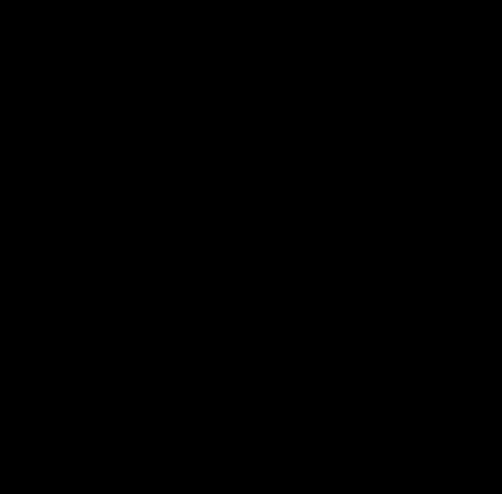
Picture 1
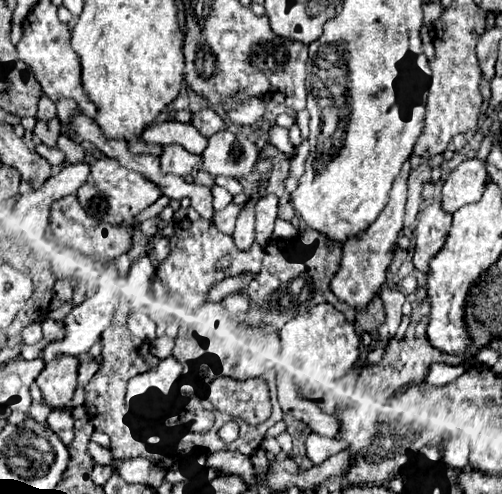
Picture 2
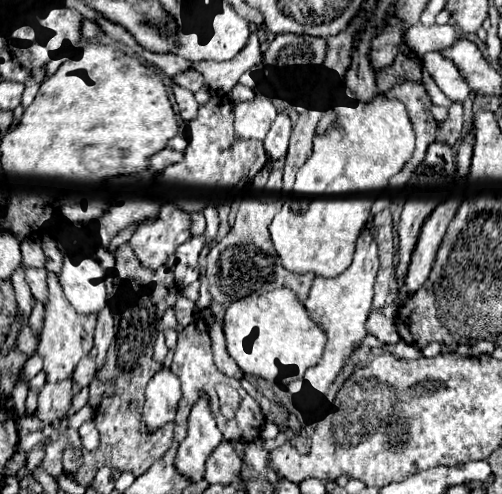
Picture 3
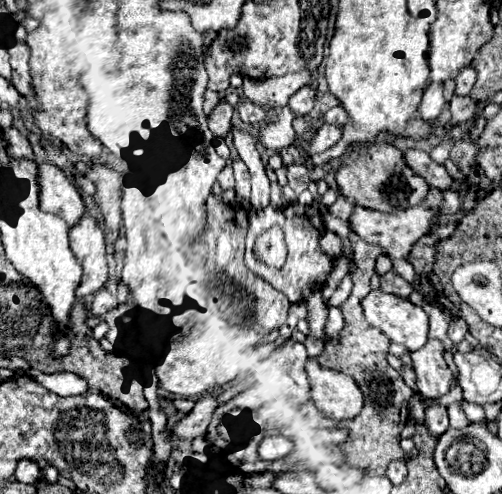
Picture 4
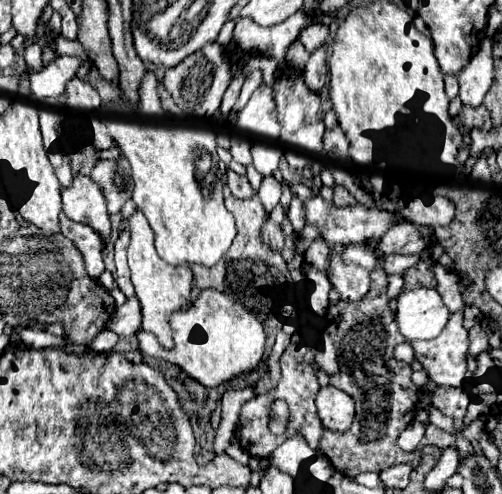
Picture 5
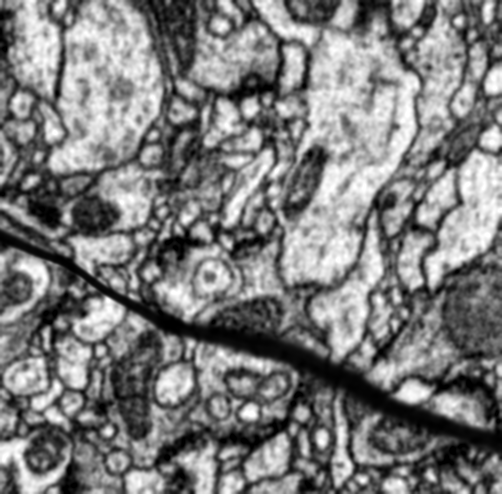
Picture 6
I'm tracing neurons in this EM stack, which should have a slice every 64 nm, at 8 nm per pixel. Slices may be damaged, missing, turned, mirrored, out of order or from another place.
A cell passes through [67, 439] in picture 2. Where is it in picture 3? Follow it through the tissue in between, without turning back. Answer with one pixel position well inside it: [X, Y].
[51, 403]

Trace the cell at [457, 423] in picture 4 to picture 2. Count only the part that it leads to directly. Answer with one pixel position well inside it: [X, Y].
[38, 413]

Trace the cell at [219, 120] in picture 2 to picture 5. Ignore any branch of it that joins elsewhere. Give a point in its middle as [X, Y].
[316, 72]

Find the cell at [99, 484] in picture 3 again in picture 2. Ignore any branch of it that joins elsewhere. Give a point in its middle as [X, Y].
[100, 474]

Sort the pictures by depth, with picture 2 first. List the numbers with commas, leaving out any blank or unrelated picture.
2, 4, 6, 5, 3

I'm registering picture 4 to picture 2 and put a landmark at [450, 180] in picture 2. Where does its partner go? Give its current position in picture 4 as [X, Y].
[67, 183]

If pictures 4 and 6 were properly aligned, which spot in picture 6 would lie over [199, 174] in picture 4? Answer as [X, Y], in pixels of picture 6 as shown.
[298, 218]

